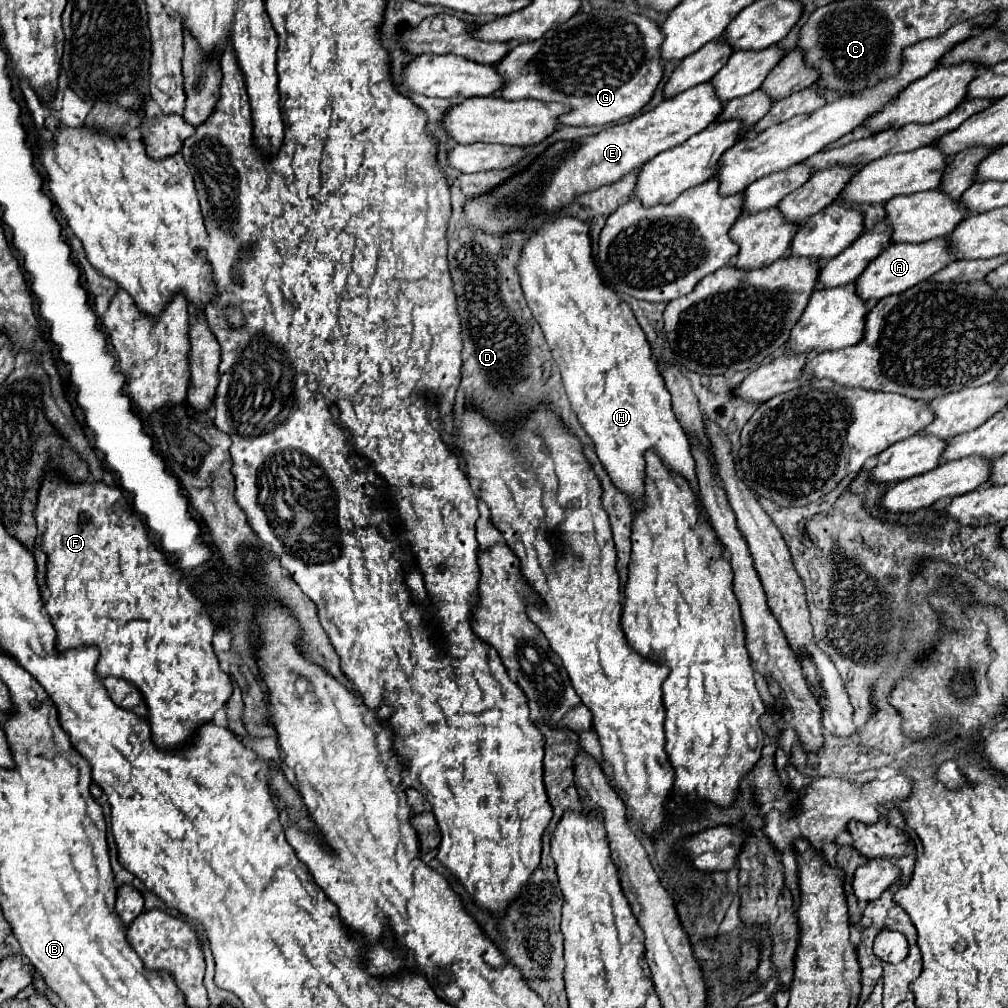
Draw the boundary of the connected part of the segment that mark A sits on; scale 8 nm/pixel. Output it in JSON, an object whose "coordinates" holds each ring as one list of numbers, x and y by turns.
{"coordinates":[[935,238,935,240,927,240,919,244,905,244,905,242,891,244,857,278,857,294,863,300,881,300,885,296,899,294,919,282,925,282,929,276,933,276,935,272,939,272,953,260,955,260,955,254,947,246,945,238]]}

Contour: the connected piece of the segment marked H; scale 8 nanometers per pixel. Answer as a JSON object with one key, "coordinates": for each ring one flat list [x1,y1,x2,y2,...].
{"coordinates":[[573,216,545,220,543,226,527,238,517,264,517,272,521,278,521,288,527,306,531,308,533,318,539,322,545,334,553,360,559,364,571,408,575,410,585,432,595,442,597,456,603,462,615,486,631,496,631,504,635,508,641,508,645,452,653,448,661,456,661,460,675,470,675,474,685,476,691,482,693,490,699,492,689,440,671,410,671,394,663,384,655,360,651,360,651,348,629,304,619,300,617,294,603,284,597,272,591,252,589,224]]}

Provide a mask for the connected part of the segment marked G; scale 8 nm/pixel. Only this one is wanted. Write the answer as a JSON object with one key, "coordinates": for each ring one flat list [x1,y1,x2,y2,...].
{"coordinates":[[603,8,603,10,579,12,567,24,561,24,559,28,549,30,543,38,533,40,533,42,525,42,525,44,517,44,513,50,509,50,509,54,497,64,499,74,505,78,505,86,501,88,501,92,503,92,503,98,505,100,535,98,535,100,541,100,541,102,563,102,563,104,569,104,573,108,573,112,561,116,561,124,565,124,565,126,603,126,603,124,611,124,611,122,617,122,621,118,635,116,643,106,647,106,651,102,653,92,655,92,657,84,663,78,663,64,661,64,661,52,659,52,661,44,663,44,663,32,661,32,661,28,657,26,657,22,653,22,647,16,633,14,633,12,625,10,625,8]]}

